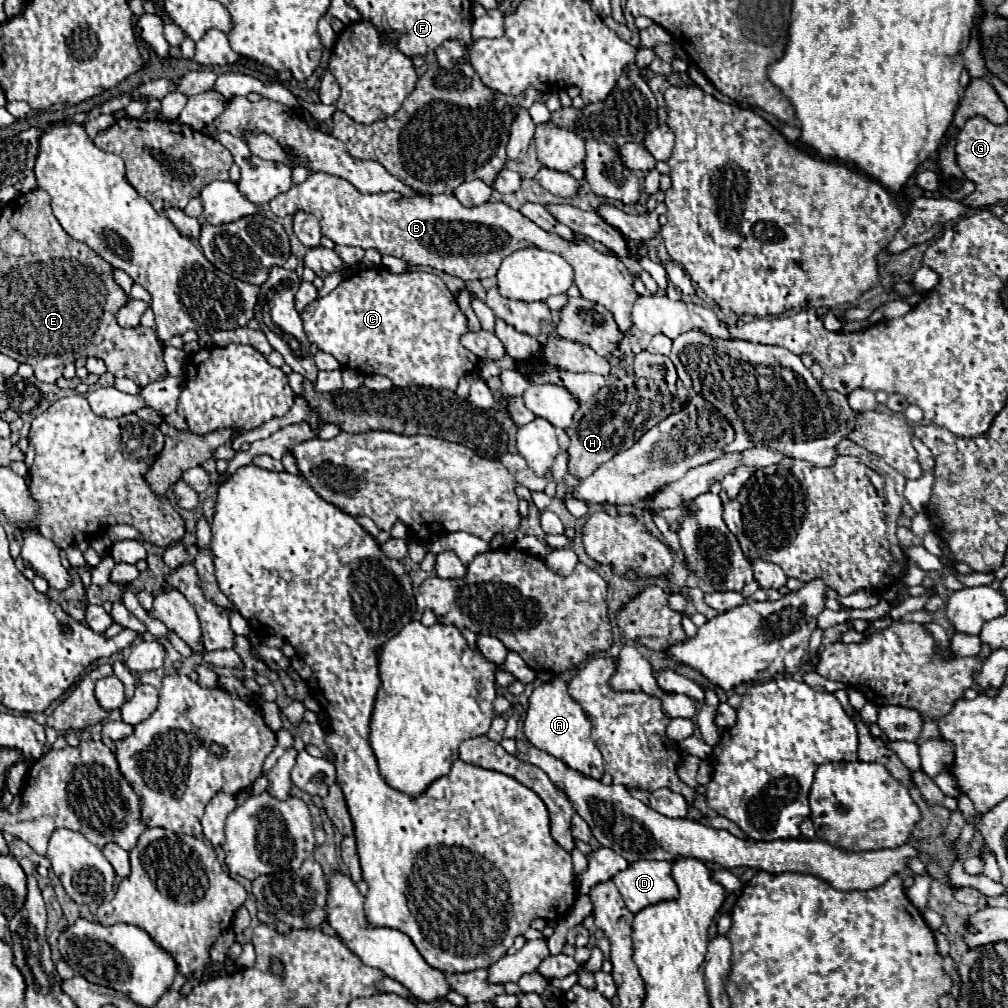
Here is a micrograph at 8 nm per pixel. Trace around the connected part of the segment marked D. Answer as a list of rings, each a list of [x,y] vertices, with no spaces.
[[[636,860],[612,880],[622,894],[626,908],[634,914],[650,904],[678,896],[678,886],[670,874],[670,862]]]

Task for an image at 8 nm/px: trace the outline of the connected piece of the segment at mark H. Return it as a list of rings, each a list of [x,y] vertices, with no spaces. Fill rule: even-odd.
[[[624,376],[598,390],[586,404],[574,414],[572,426],[566,430],[570,436],[568,448],[568,472],[576,480],[588,478],[600,464],[608,462],[616,454],[634,446],[634,442],[656,426],[666,416],[678,412],[684,406],[686,394],[676,386],[670,388],[664,380],[646,380],[636,376]]]

